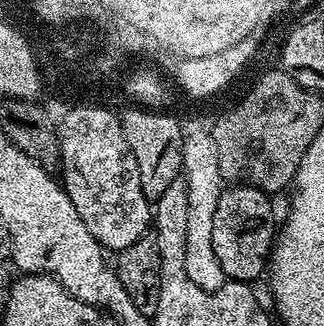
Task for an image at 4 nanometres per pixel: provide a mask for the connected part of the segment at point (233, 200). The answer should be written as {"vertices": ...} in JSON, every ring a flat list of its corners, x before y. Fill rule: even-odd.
{"vertices":[[243,184,225,185,218,196,218,209,214,211,214,256,218,256,218,264,222,268,225,279,233,282,255,283,260,273,265,273,270,262,274,239,278,233,278,218,272,215,273,199,263,190]]}

